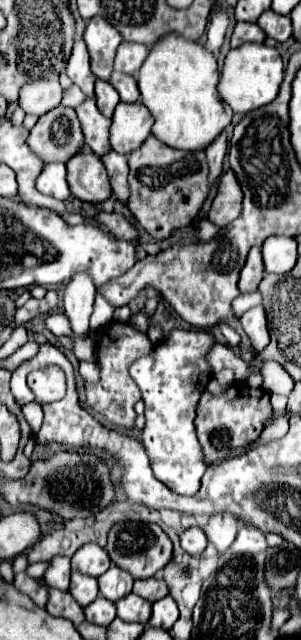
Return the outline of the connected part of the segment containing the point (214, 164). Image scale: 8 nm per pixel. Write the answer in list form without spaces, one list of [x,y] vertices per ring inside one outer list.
[[[219,133],[213,143],[209,143],[209,147],[205,149],[207,153],[207,161],[209,161],[209,181],[215,181],[221,175],[221,167],[223,167],[223,157],[227,153],[227,133]]]

